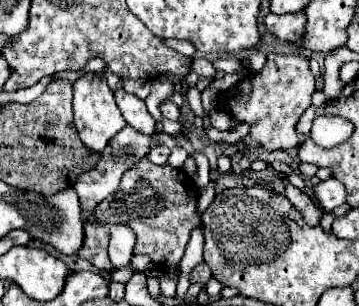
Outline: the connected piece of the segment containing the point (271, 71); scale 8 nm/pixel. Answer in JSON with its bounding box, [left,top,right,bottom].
[216,53,316,151]

